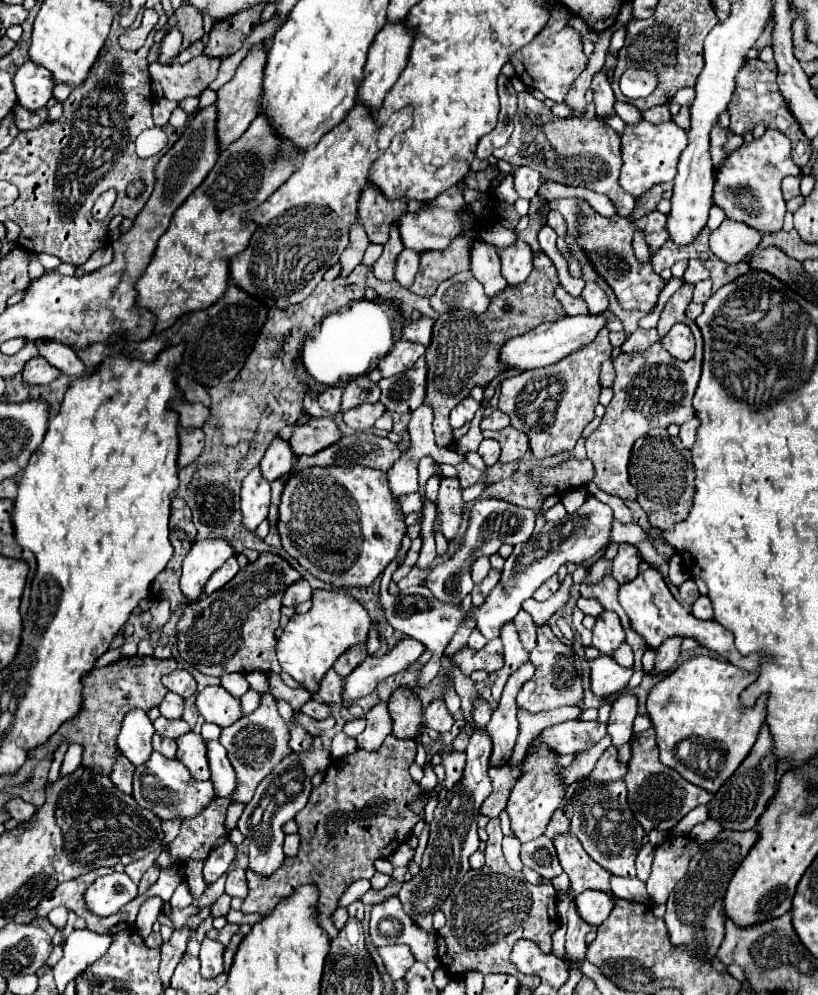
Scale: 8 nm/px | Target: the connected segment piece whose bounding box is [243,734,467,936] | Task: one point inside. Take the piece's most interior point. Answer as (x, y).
(362, 811)

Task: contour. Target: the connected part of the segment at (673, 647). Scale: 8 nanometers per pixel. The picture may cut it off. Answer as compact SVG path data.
M669 638L667 642L663 642L663 646L659 646L655 672L667 672L675 666L675 662L681 654L681 642L683 642L683 638Z

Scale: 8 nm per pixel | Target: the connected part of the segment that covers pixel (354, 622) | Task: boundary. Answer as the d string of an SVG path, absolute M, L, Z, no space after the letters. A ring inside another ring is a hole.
M313 590L311 602L313 606L307 614L289 618L281 638L277 638L277 658L283 672L315 694L321 676L333 666L333 662L353 644L365 642L371 618L361 602L343 590Z

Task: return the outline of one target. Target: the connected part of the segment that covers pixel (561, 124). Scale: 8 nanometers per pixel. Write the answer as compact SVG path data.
M519 92L519 108L515 112L515 130L509 142L493 152L495 158L507 160L511 166L529 166L537 170L543 180L553 180L567 186L589 188L607 194L617 206L619 216L629 216L635 208L635 198L619 186L619 172L615 172L615 152L619 154L619 134L601 120L555 118L551 110L531 96Z

